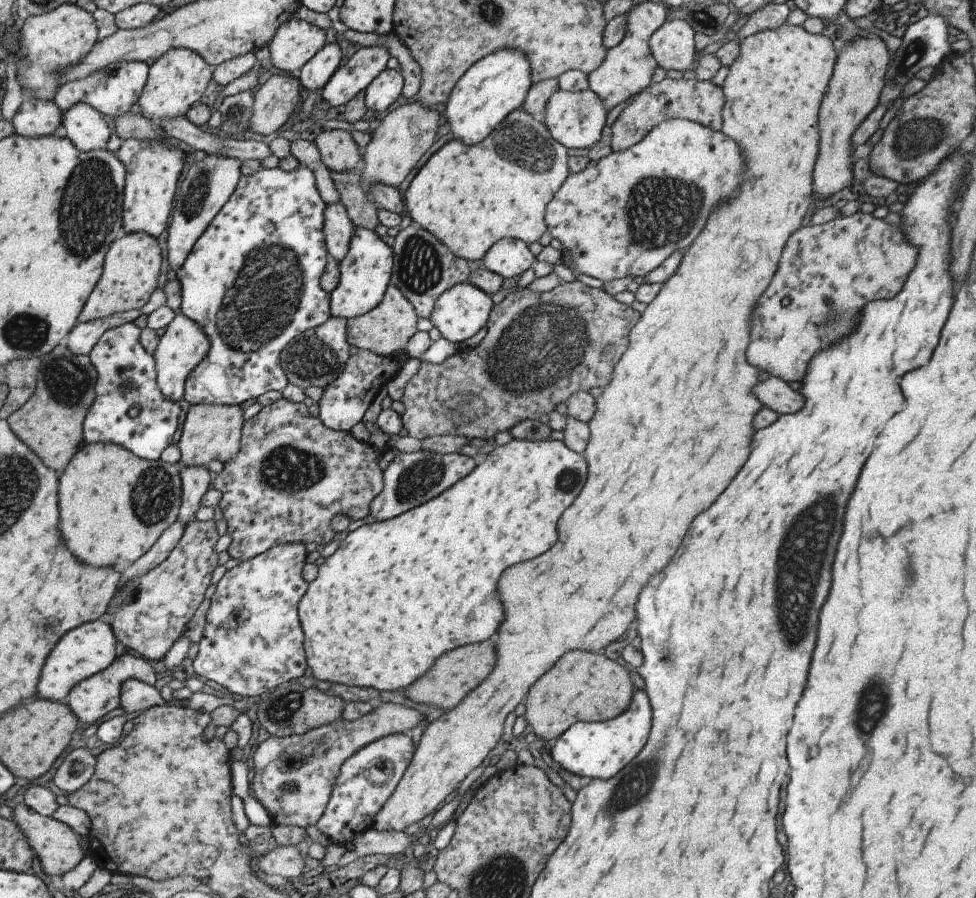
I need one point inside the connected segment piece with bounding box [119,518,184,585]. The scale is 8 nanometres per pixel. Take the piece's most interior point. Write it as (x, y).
(159, 550)

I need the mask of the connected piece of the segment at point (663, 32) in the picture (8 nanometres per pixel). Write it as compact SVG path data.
M685 19L664 20L653 31L648 43L657 67L667 70L687 70L695 65L698 48L694 44L695 30Z

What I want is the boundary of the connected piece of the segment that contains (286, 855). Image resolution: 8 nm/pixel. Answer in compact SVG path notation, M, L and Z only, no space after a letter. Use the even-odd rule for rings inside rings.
M295 845L276 846L262 857L256 857L261 872L269 878L284 880L302 874L303 856Z

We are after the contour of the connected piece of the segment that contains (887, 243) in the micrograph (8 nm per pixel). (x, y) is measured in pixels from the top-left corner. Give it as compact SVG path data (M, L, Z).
M857 212L815 226L805 223L791 234L791 238L787 238L787 244L777 262L777 270L769 282L771 288L765 288L763 296L759 296L755 312L751 314L751 334L745 348L747 362L785 382L799 382L814 352L839 340L839 336L847 334L855 326L859 308L863 306L861 302L891 298L901 290L905 276L915 264L916 252L915 245L909 246L903 240L897 226L873 218L869 213Z

